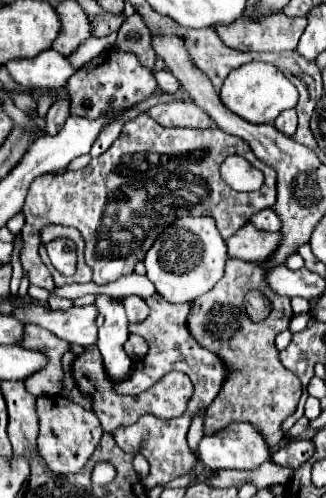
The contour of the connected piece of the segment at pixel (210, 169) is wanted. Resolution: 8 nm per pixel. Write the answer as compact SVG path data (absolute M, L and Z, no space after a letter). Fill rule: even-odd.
M140 114L132 122L128 122L118 136L118 140L98 158L92 158L90 164L76 172L64 172L64 174L46 174L32 182L29 187L22 211L25 215L25 224L22 228L24 248L20 252L22 268L28 272L30 284L42 286L42 288L54 288L52 276L48 274L48 268L38 256L38 248L41 245L40 228L48 224L64 224L74 226L82 232L86 242L86 264L94 270L94 282L96 284L108 284L118 280L120 276L128 276L134 272L134 266L144 260L144 254L152 248L152 242L160 236L160 230L164 226L172 226L176 218L184 216L212 216L216 220L216 228L224 240L228 240L238 228L242 228L250 216L262 208L270 208L276 202L276 172L260 162L250 146L236 136L226 134L220 128L208 128L208 130L196 130L196 128L164 128L158 122L154 122L148 114ZM238 154L242 158L248 158L248 162L256 168L260 168L266 176L264 186L258 192L236 192L220 178L220 164L226 156Z

